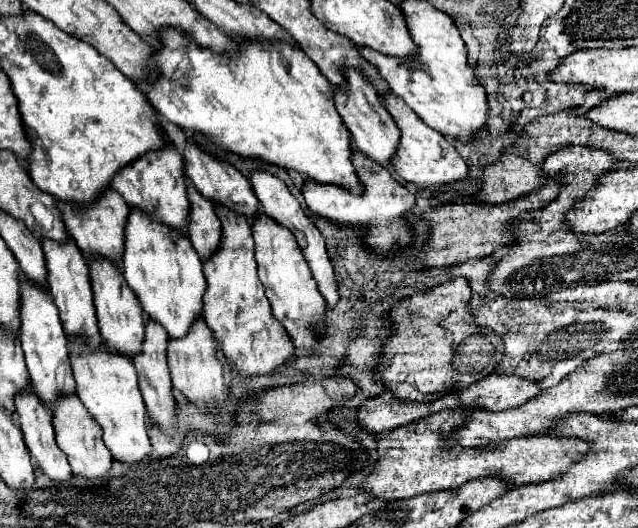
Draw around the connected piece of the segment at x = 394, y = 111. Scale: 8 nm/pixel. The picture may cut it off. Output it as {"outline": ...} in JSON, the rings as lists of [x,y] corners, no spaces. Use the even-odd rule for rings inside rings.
{"outline":[[[395,93],[385,95],[383,99],[385,109],[389,109],[389,115],[401,129],[401,149],[399,155],[393,159],[393,169],[409,183],[415,183],[423,189],[439,191],[443,185],[453,185],[457,181],[465,181],[469,177],[469,165],[461,159],[457,149],[451,145],[447,137],[425,125],[407,105],[401,101]]]}

